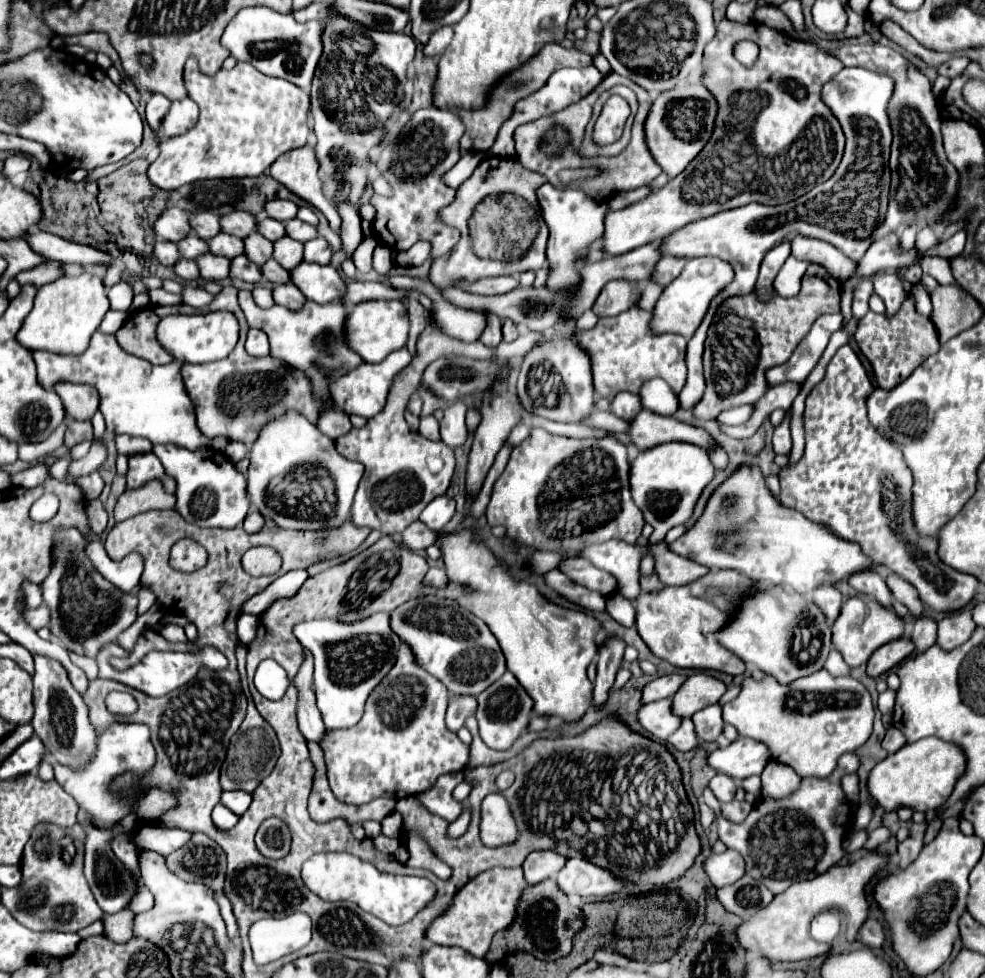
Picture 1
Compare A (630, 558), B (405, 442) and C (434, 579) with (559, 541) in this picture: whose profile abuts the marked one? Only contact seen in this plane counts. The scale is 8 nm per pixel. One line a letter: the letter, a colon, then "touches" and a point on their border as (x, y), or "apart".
A: touches (609, 540)
B: apart
C: apart

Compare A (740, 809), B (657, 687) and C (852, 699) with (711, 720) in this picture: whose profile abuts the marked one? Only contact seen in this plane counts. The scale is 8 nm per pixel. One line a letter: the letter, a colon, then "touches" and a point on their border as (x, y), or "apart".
A: apart
B: apart
C: touches (722, 716)

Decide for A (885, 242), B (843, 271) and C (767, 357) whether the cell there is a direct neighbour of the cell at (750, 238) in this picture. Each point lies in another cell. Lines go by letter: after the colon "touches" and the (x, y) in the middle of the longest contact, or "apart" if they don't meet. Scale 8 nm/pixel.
A: touches (867, 251)
B: touches (828, 243)
C: touches (740, 294)

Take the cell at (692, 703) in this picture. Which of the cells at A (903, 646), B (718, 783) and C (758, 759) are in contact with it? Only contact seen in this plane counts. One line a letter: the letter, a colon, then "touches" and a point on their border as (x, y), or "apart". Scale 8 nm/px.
A: apart
B: apart
C: apart

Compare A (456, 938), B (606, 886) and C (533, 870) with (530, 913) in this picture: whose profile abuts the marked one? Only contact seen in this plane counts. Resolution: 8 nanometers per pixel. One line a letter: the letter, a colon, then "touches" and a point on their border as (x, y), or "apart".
A: touches (509, 923)
B: touches (559, 887)
C: touches (540, 881)

